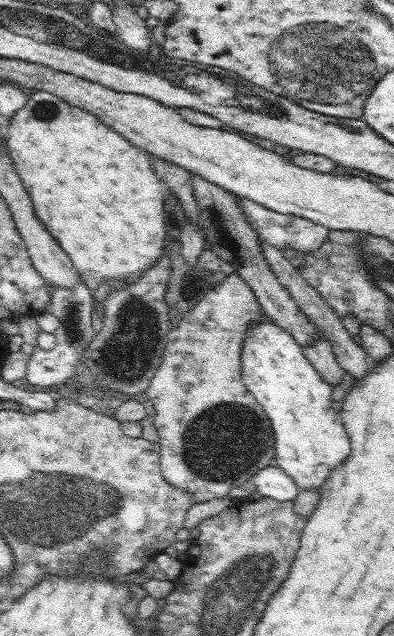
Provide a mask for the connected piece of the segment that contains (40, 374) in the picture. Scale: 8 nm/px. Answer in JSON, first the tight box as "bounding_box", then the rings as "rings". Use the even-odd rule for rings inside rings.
{"bounding_box":[26,278,99,387],"rings":[[[81,278],[72,289],[54,287],[50,295],[51,300],[47,309],[60,322],[57,330],[53,332],[56,345],[49,351],[35,350],[29,357],[26,366],[26,378],[27,382],[33,386],[53,387],[62,382],[68,383],[71,376],[75,374],[77,364],[83,362],[84,353],[88,350],[89,344],[96,334],[91,325],[91,318],[93,318],[93,310],[99,309],[99,305]]]}

